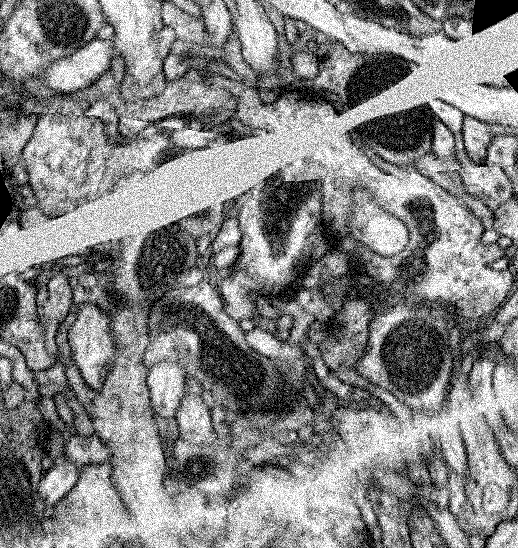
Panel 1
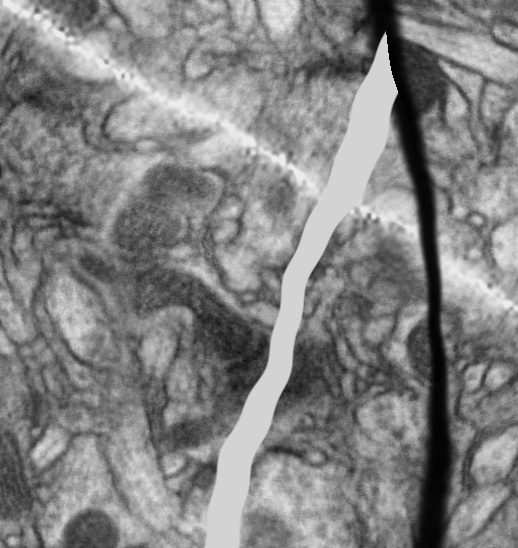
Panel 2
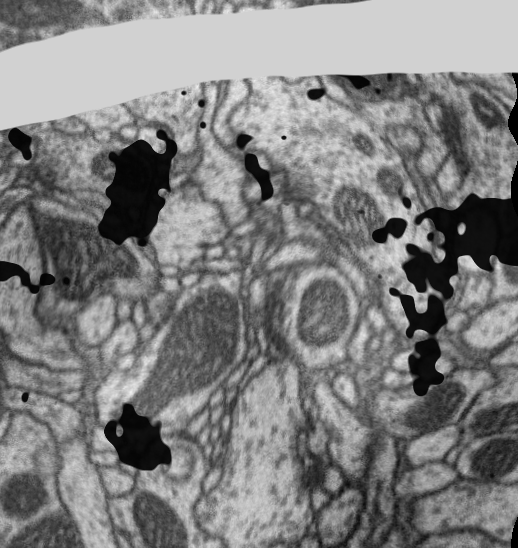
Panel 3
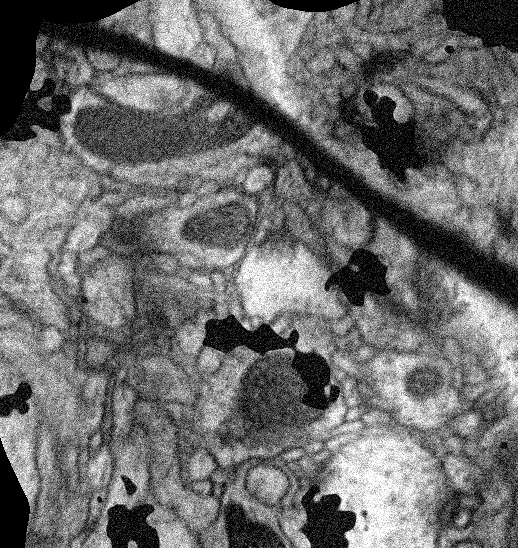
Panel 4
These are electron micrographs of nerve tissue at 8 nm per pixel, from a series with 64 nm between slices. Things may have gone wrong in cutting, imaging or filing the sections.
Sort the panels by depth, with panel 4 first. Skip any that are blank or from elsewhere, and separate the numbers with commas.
4, 3, 2, 1

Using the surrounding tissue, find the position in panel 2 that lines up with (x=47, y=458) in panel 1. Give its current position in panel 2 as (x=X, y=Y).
(x=36, y=428)

